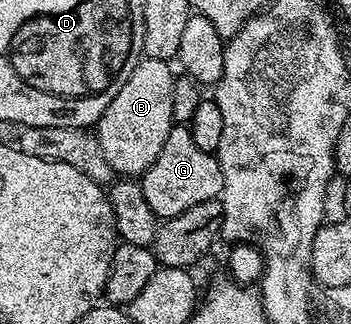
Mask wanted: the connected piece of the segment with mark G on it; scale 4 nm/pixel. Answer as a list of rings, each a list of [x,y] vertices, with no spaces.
[[[173,126],[169,138],[165,138],[165,146],[161,146],[161,154],[157,154],[157,162],[143,173],[141,183],[145,202],[149,202],[153,214],[164,221],[185,214],[185,210],[201,202],[216,199],[223,190],[223,175],[218,155],[201,150],[201,146],[193,142],[190,127]]]

